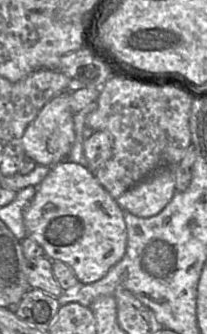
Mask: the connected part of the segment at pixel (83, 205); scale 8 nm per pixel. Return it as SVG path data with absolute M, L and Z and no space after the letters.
M67 159L51 167L24 212L27 235L52 261L69 265L77 279L89 284L102 279L124 256L127 227L124 211L90 169Z

